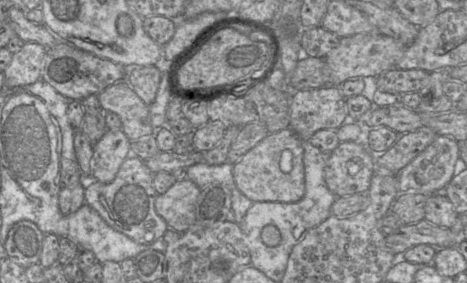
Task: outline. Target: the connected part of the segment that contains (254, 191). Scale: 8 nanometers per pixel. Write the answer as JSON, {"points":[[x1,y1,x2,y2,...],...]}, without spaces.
{"points":[[291,129,270,133,250,149,233,167,238,190,252,202,300,201,305,195,304,141]]}

